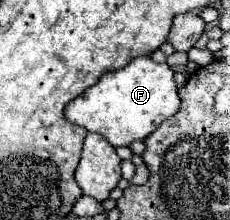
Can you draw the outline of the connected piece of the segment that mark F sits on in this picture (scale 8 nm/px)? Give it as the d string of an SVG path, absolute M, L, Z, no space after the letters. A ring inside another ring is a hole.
M138 56L128 66L104 74L98 84L72 100L66 108L66 118L88 132L102 134L114 148L118 148L130 146L134 140L144 140L178 110L180 98L172 68L154 62L150 56Z

